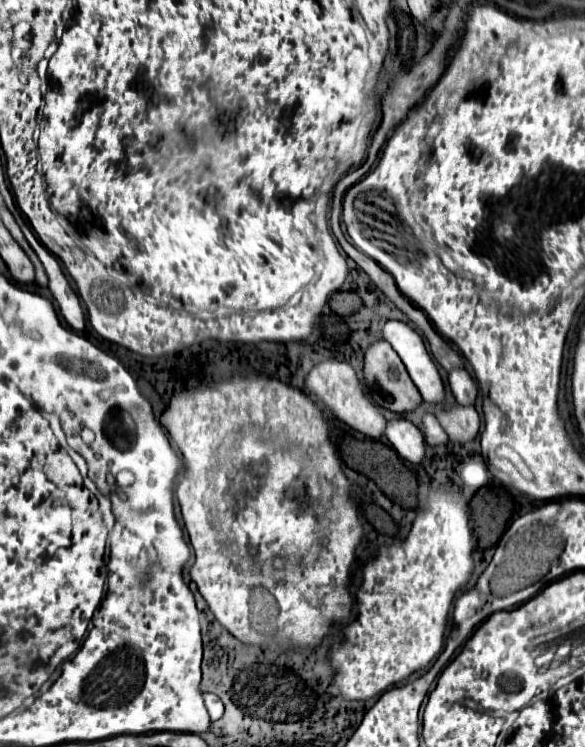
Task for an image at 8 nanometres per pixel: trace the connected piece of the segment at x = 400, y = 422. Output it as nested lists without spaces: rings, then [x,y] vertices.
[[[406,418],[388,420],[384,436],[390,440],[400,458],[418,464],[424,458],[424,436],[422,432]]]

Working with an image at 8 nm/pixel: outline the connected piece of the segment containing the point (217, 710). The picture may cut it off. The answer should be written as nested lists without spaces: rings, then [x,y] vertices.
[[[202,694],[204,698],[204,704],[206,704],[206,710],[210,714],[212,720],[218,720],[224,712],[224,706],[222,706],[222,700],[216,696],[216,694]]]

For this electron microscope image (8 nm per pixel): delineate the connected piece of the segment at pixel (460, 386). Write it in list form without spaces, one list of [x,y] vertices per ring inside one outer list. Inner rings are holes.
[[[464,368],[450,370],[448,384],[450,384],[450,390],[458,404],[474,404],[478,388],[476,388],[476,382],[472,380],[472,376]],[[468,392],[470,392],[470,396],[468,396]]]

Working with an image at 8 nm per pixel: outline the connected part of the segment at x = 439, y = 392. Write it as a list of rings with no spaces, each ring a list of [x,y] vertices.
[[[388,320],[382,328],[382,338],[396,350],[400,360],[404,362],[412,382],[420,390],[426,402],[442,402],[444,400],[444,384],[442,378],[426,352],[426,346],[418,332],[414,332],[408,324],[398,320]]]

